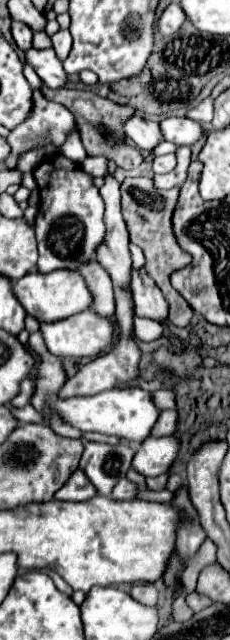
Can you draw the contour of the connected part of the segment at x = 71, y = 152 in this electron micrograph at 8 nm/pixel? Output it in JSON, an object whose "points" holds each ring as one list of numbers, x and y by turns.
{"points":[[73,134,71,138,67,138,67,142,63,144,61,152,63,152,67,158,71,158,73,162,77,162,77,164,81,164,81,162,87,158,87,152,85,152,81,140,77,138,77,134]]}

